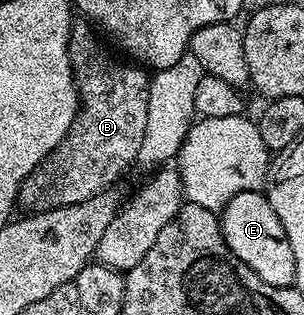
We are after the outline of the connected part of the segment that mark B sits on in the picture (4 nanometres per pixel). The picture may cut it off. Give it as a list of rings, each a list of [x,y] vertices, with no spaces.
[[[74,21],[69,37],[69,59],[79,95],[77,119],[65,139],[26,178],[17,193],[18,203],[22,207],[25,205],[26,211],[36,211],[42,203],[53,208],[79,204],[110,189],[113,181],[137,162],[143,132],[147,132],[147,96],[151,78],[140,65],[109,58],[108,52],[97,43],[96,36],[88,21]]]

